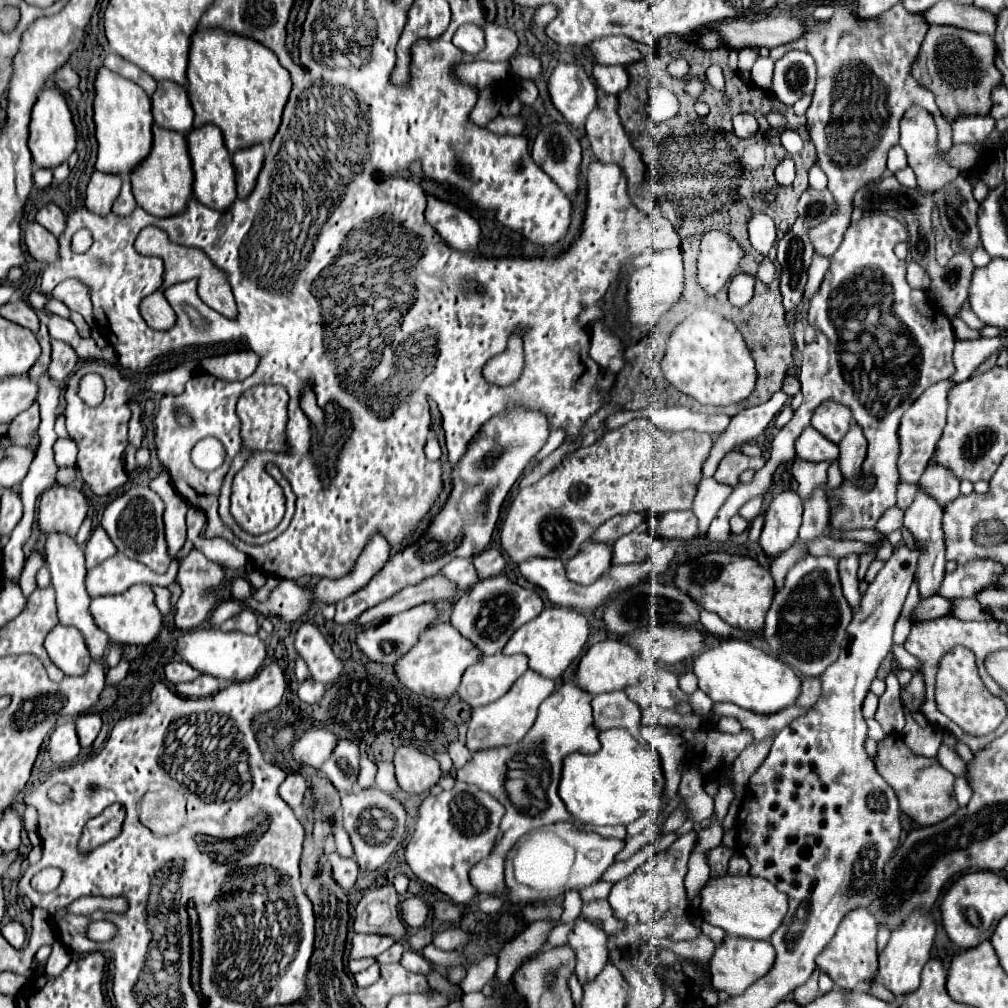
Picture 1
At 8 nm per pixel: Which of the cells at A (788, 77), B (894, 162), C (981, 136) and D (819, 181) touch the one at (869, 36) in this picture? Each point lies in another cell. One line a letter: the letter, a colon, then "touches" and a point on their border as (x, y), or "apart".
A: touches (812, 56)
B: touches (887, 157)
C: touches (951, 134)
D: touches (824, 173)

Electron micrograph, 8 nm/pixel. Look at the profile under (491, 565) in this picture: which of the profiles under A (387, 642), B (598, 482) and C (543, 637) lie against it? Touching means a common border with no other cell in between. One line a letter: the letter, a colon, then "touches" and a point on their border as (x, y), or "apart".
A: apart
B: touches (505, 554)
C: apart

